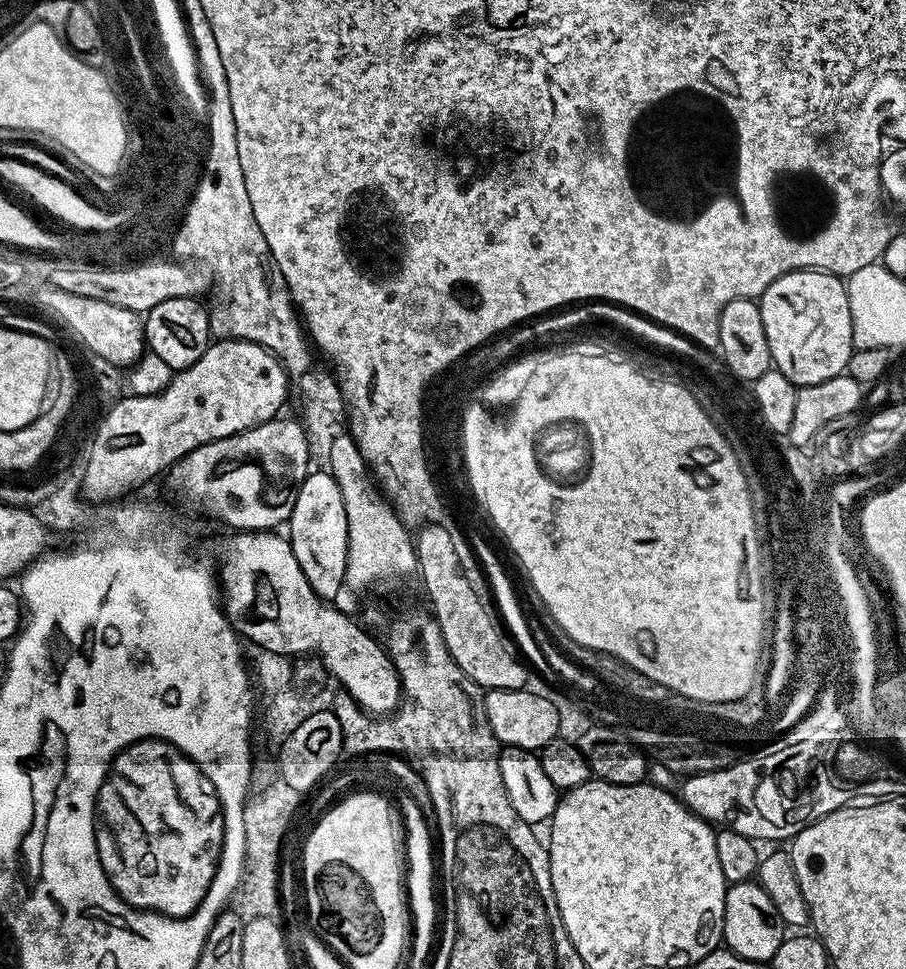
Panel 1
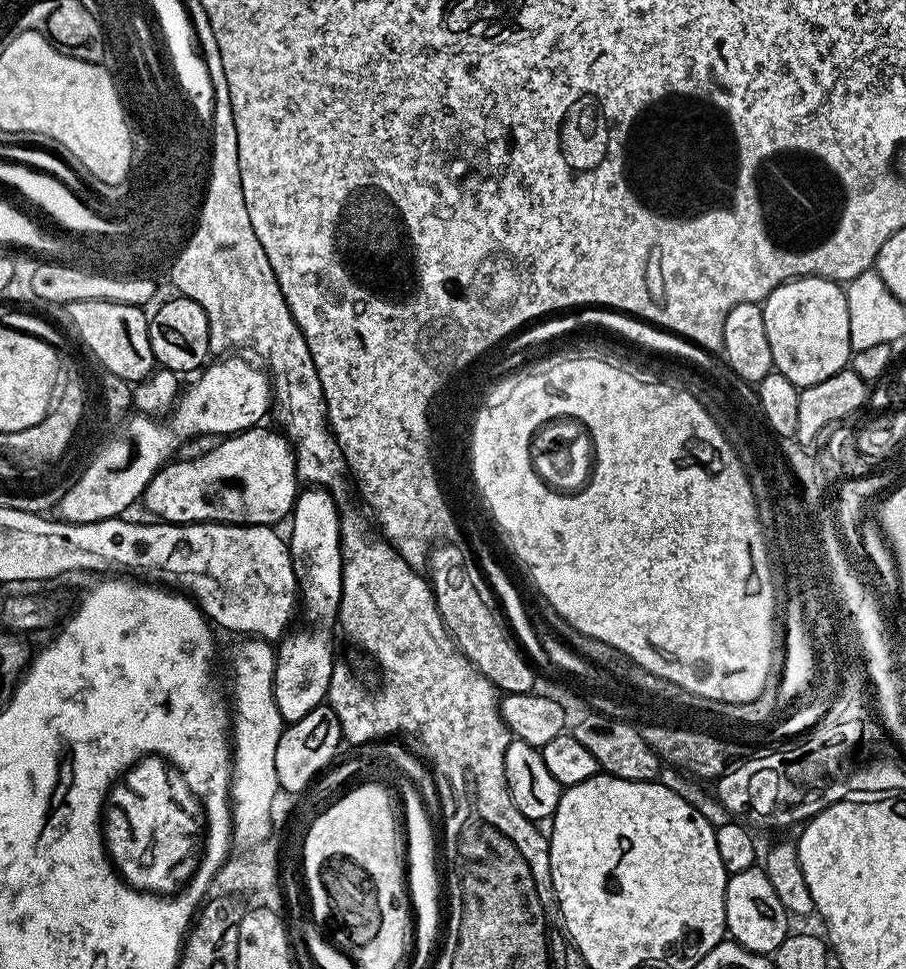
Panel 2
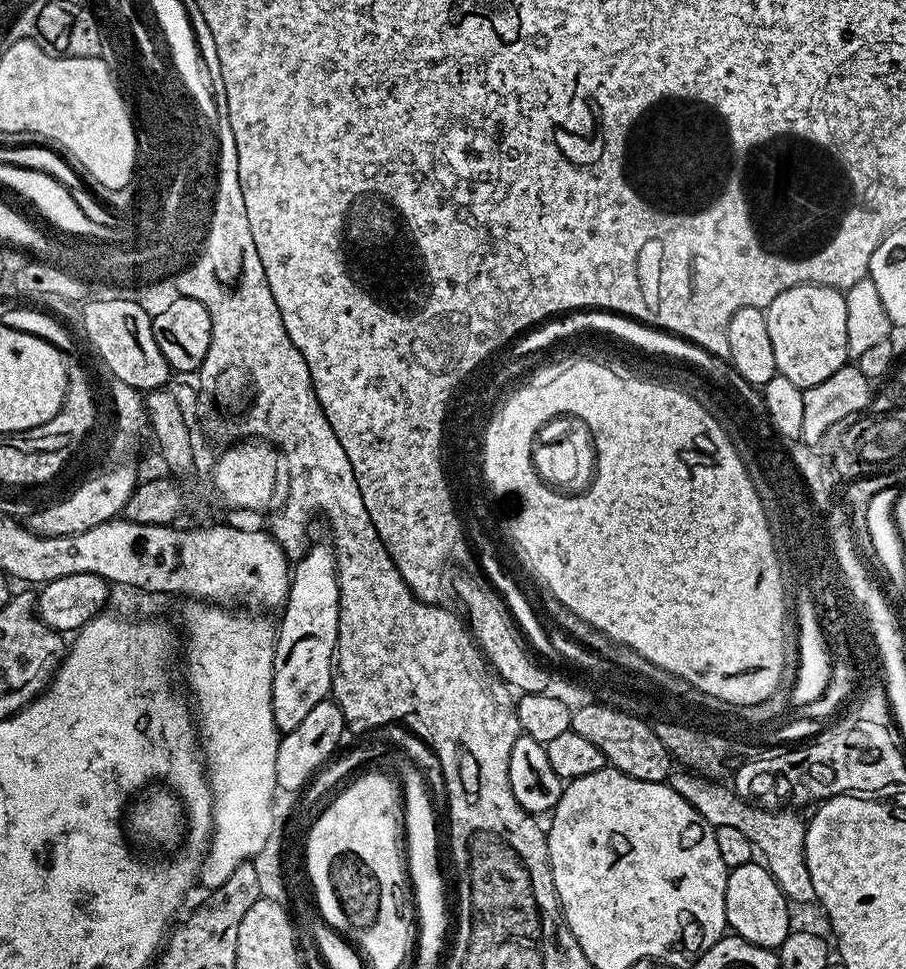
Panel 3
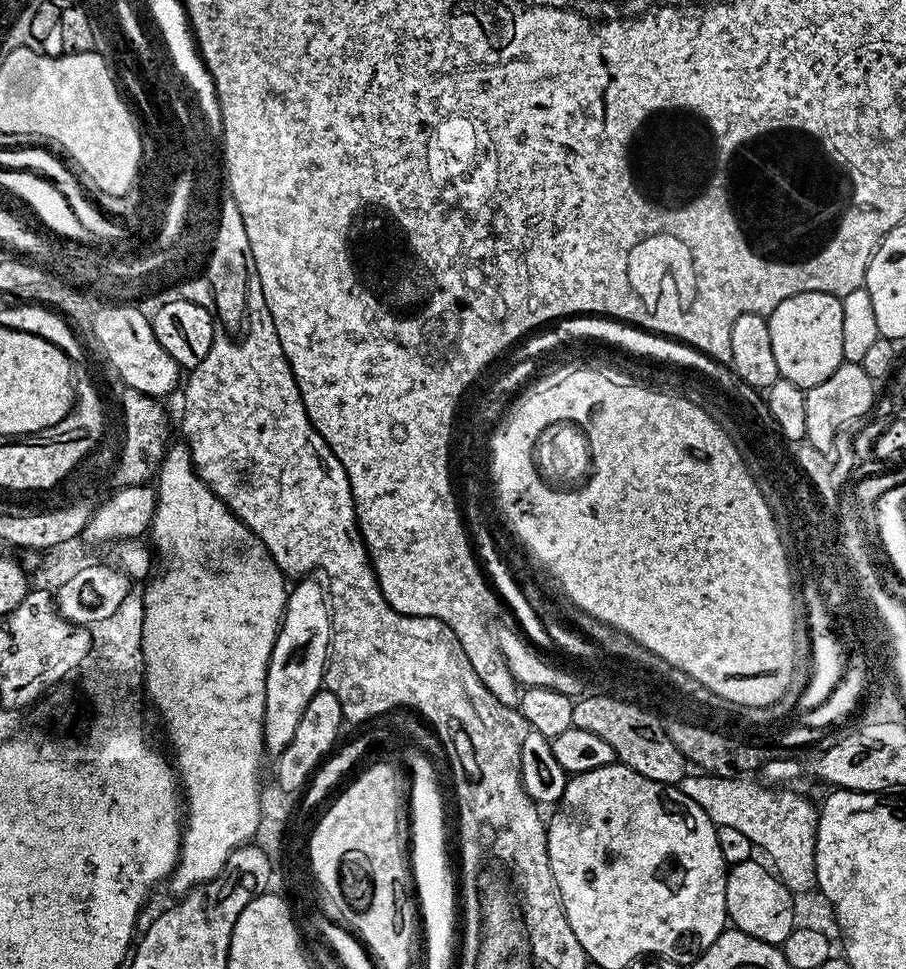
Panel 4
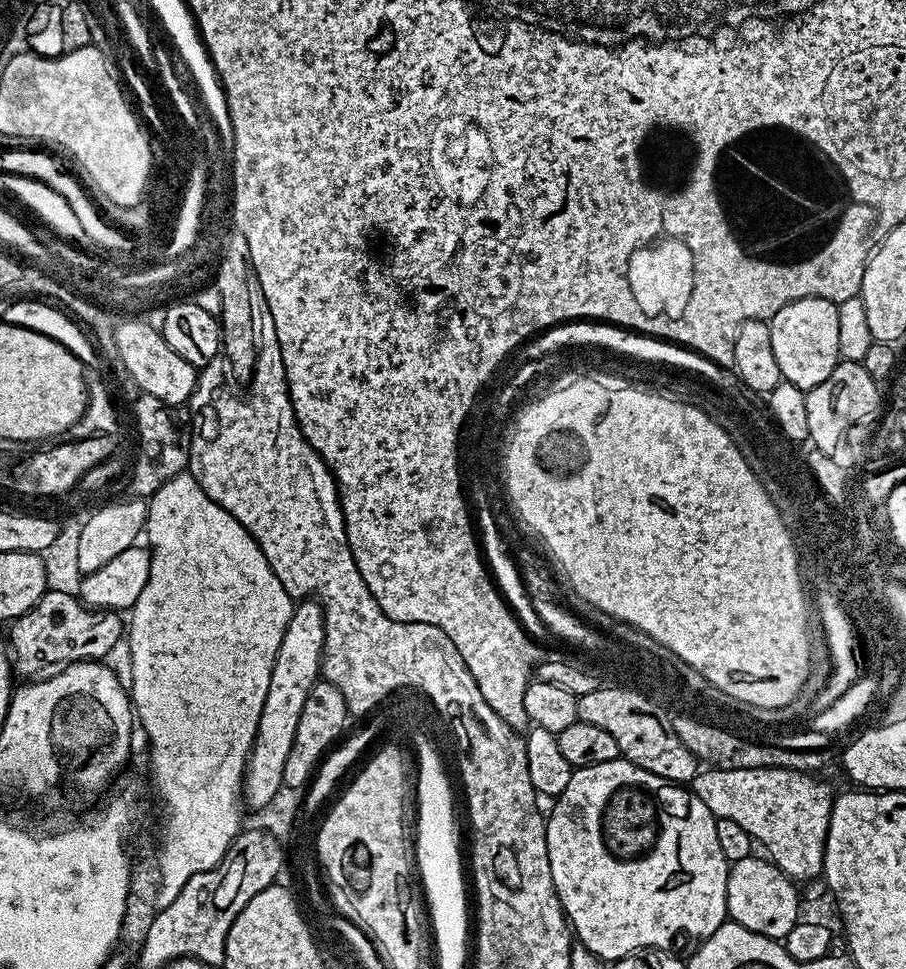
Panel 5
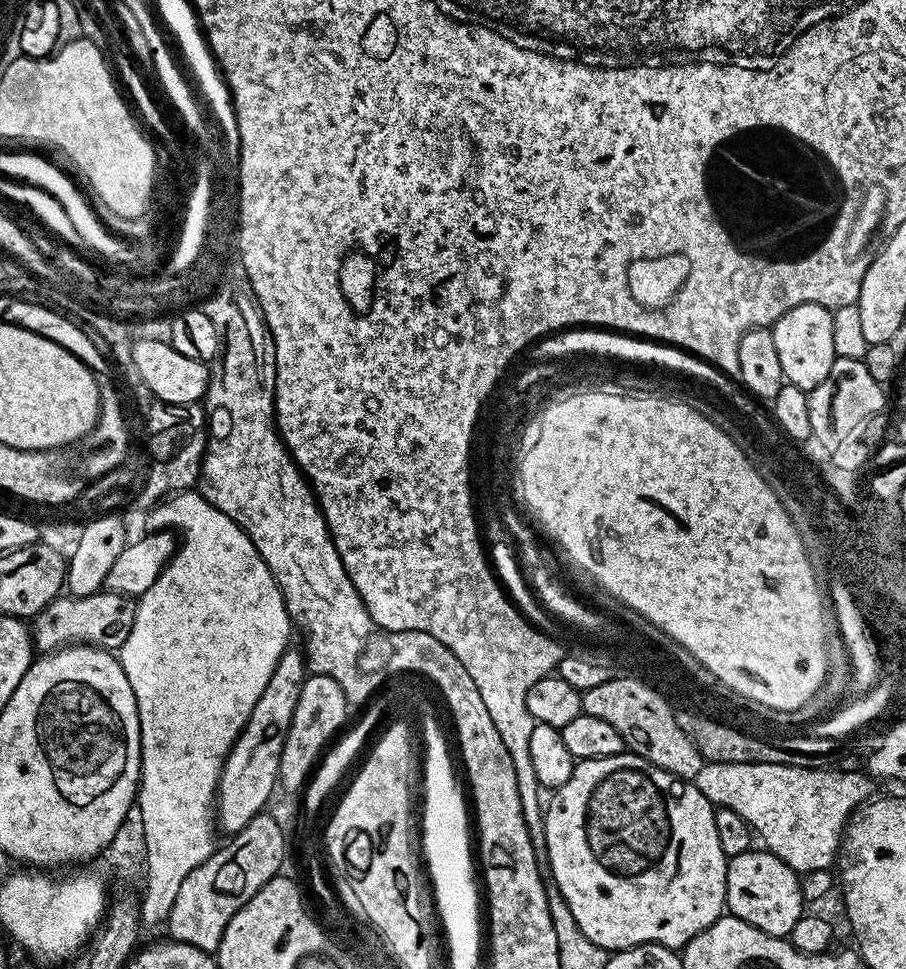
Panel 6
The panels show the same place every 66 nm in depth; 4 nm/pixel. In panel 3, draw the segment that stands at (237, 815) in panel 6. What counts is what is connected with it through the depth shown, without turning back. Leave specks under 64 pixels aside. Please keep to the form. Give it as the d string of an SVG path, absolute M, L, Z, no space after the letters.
M313 547L295 561L290 572L288 599L282 605L284 617L278 620L276 633L276 649L274 650L274 686L272 687L272 705L274 706L274 722L281 733L294 730L318 706L318 702L329 699L332 691L332 674L336 655L336 639L338 638L338 622L340 621L340 583L338 582L336 553L331 547Z

